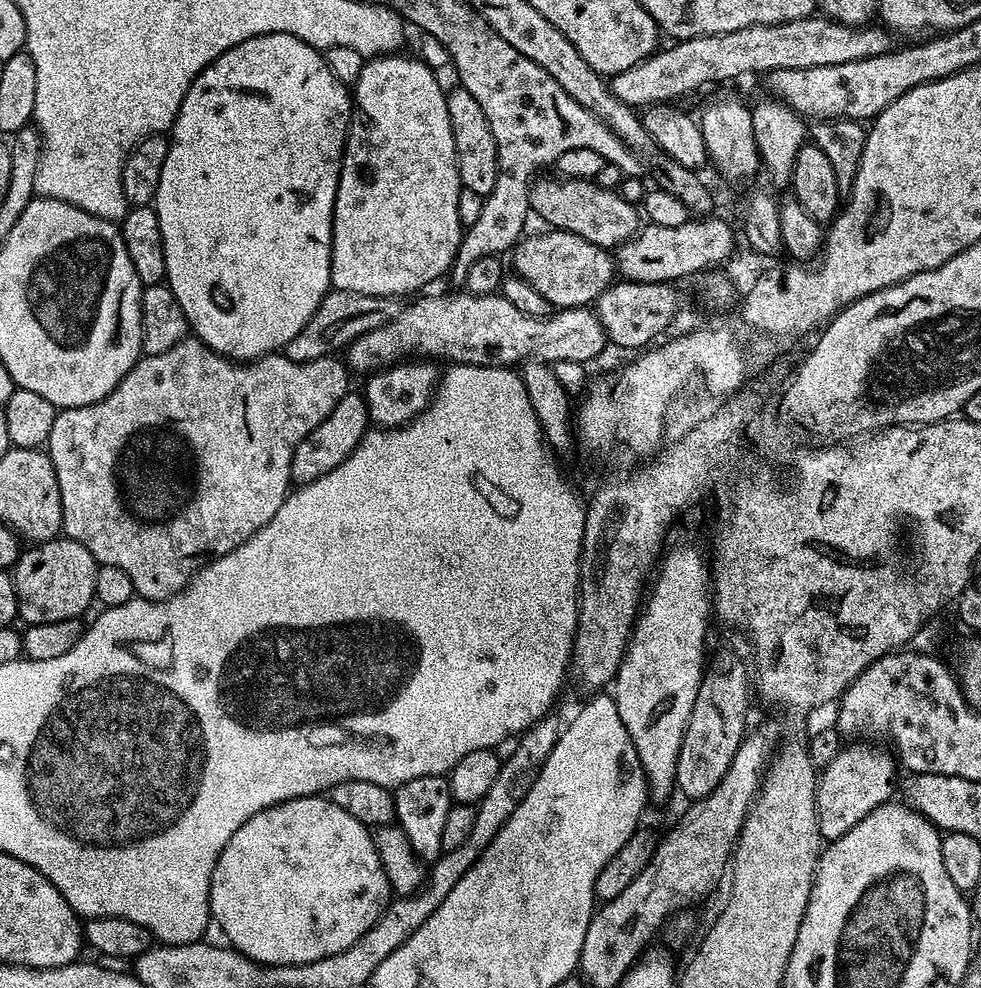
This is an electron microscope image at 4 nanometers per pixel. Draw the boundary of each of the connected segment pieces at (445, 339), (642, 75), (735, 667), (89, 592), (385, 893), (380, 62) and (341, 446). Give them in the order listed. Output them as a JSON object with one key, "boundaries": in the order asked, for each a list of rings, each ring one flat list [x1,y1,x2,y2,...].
{"boundaries":[[[467,290,457,291,456,296,428,296,405,307,386,326,362,334,346,349,346,364,353,373,373,374,413,358,431,358,433,361,448,360,452,364,470,366,490,366,491,368,512,368,523,365,529,360,542,360,545,364,556,362,578,362,587,365,594,359,604,344,609,343,602,322,596,317,591,307,562,308,553,311,551,316,531,316,522,314,511,302,499,294,476,296]],[[813,14,801,20,791,20,781,24,759,24,746,26,742,30,734,30,726,34,713,36,695,36,689,40,673,43,673,48,657,50,647,60,639,60,634,66,616,73,611,77,612,93,622,102,633,106,647,106,675,101,675,96,684,96,703,84,716,84,719,80,732,80,735,76,748,76,751,72,767,74,774,70,806,70,810,66,838,66,842,62,858,62,866,58,874,58,878,54,893,51,893,33,887,27,853,26,840,24,820,14]],[[720,652,716,657,711,657,704,673,704,681,700,683,698,698,694,698,694,710,690,710,690,722,686,726,686,734,682,738,682,750,678,754,676,767,676,788,682,795,688,796,689,801,701,800,722,782,722,774,730,770,730,762,734,762,734,754,740,743,744,741,749,731,748,707,754,700,754,688,750,683,750,668,743,664,732,652]],[[67,538,25,547,10,572,19,619,29,625,83,617,83,612,96,600,97,567,96,559,86,546]],[[323,795,299,796,296,800,287,800,254,814,254,818,250,818,242,826,238,826,238,830,234,830,230,842,226,842,226,850,222,850,214,866,208,905,212,911,211,919,215,927,217,924,224,931,224,936,228,939,225,941,231,947,242,955,257,960,259,964,310,964,318,959,328,958,330,955,341,954,347,947,354,946,378,922,390,900,388,879,382,870,382,862,378,858,378,850,372,838,373,833,367,824,358,822,354,814,346,814,342,806,334,806,332,799,325,798]],[[382,55,369,59,361,70,361,76,354,85,354,107,352,121,348,124,348,141,344,143,344,161,340,167,340,181,332,215,332,288,346,290,354,294,371,296,394,296,405,298,411,292,435,282,439,276,449,275,449,269,456,261,456,251,460,248,462,225,458,218,458,194,462,187,456,151,454,150,454,130,450,130,450,110,446,110,446,88,436,81,437,73,415,55]],[[348,391,338,402,338,406,334,406,334,410,330,410,330,414,326,414,326,418,322,418,322,422,318,422,318,426,314,426,314,430,310,430,310,434,306,434,302,442,298,442,298,450,294,450,292,459,292,484,309,484,322,478,324,474,330,474,334,466,342,466,342,462,350,458,358,442,362,442,369,430,367,402,359,391]]]}

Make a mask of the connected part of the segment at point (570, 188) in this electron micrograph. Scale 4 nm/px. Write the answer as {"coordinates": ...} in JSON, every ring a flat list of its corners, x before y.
{"coordinates":[[551,175,533,179,528,192,531,211,535,215,537,212,548,223,545,225,549,229,578,234,578,238,586,238,586,242,594,242,594,246,609,250,619,248,640,231,642,216,637,205,628,201,619,191,602,188,590,180,570,180]]}

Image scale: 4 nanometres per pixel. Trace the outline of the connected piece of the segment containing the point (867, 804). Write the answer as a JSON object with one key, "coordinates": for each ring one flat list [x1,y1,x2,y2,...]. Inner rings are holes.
{"coordinates":[[852,742,841,747,839,754,819,773,816,781,816,813,818,830,825,841,842,838,848,830,854,830,870,810,889,803,892,783,896,780,898,761,887,747,869,746,864,742]]}

